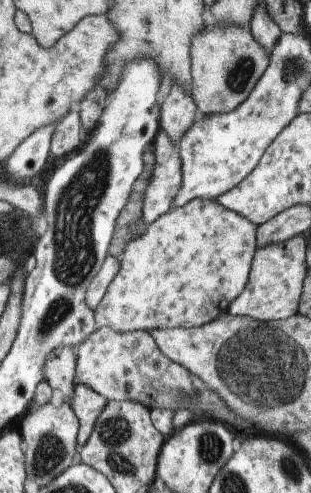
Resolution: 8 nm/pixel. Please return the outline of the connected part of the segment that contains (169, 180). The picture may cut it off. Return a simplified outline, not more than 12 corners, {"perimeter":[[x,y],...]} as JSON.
{"perimeter":[[165,131],[144,191],[145,226],[172,208],[181,185],[180,153]]}

